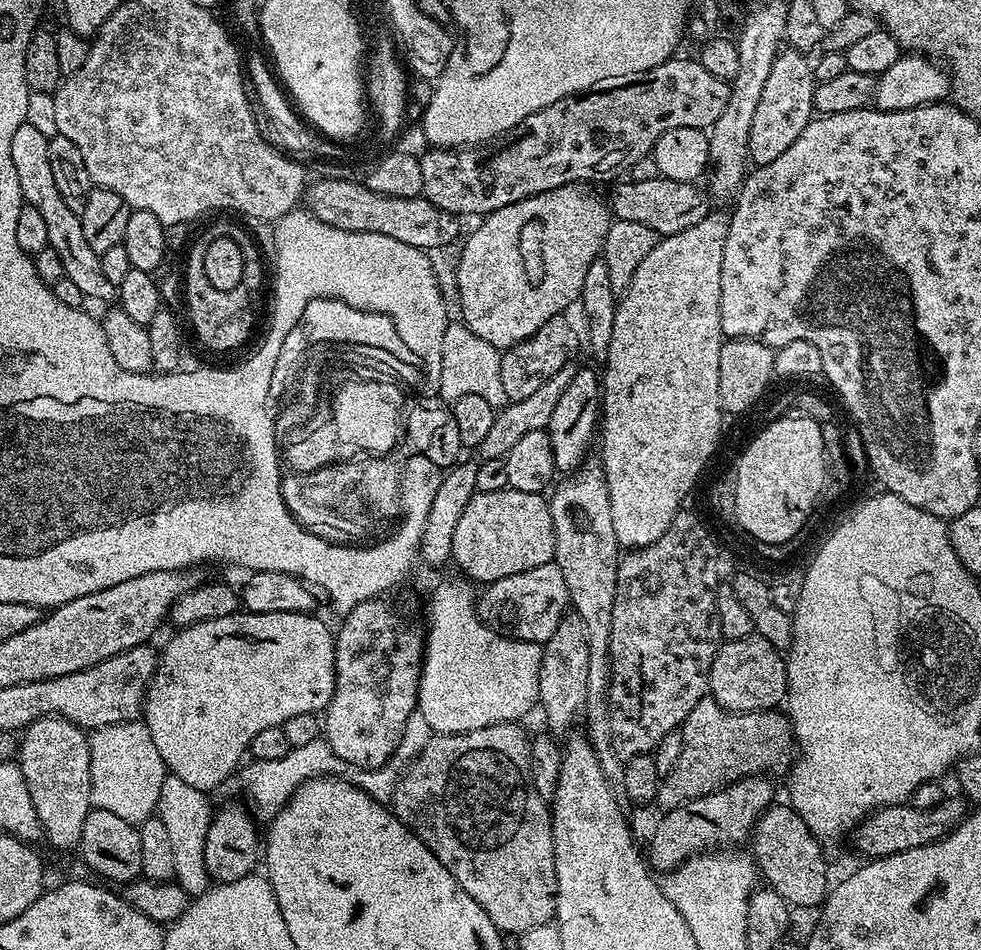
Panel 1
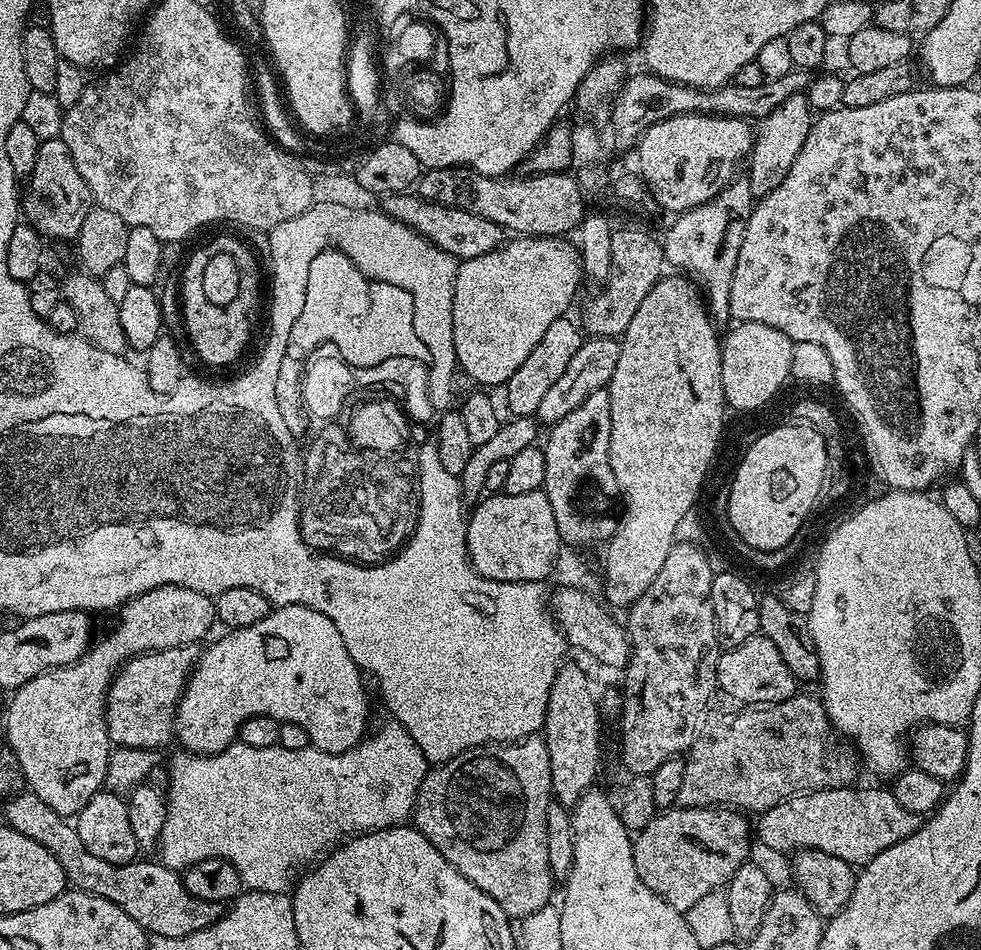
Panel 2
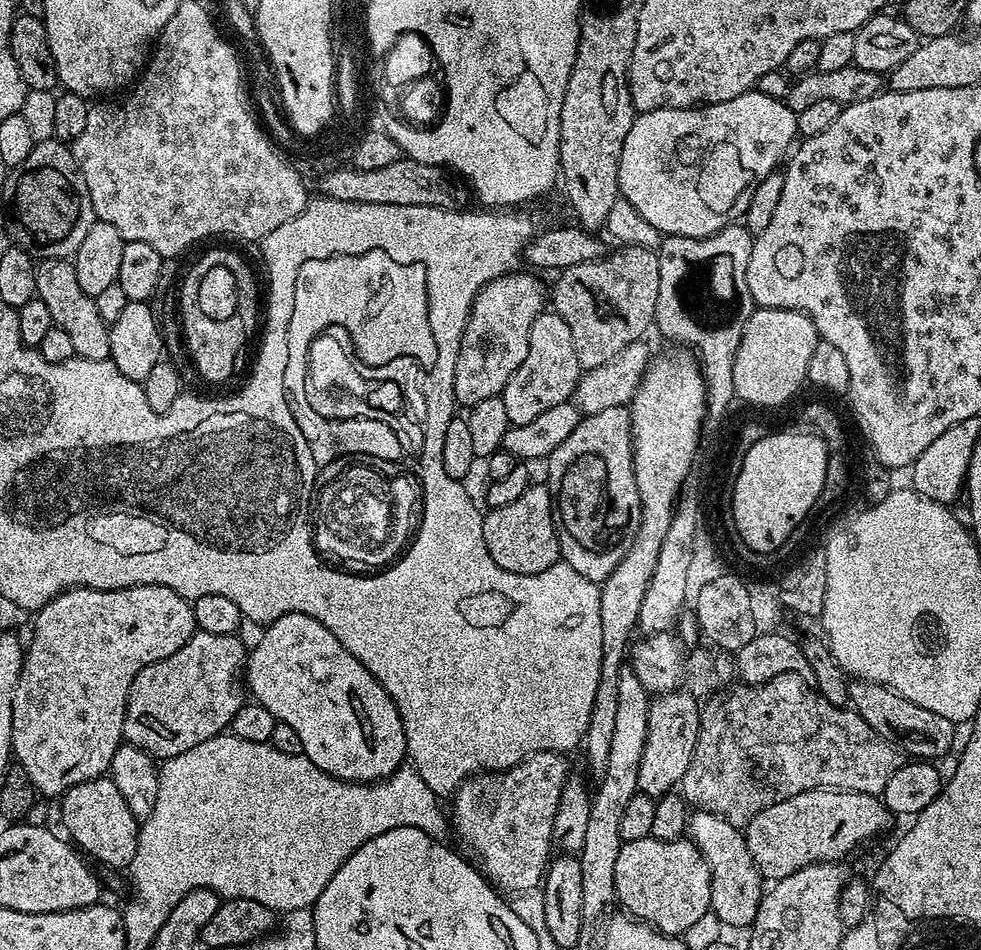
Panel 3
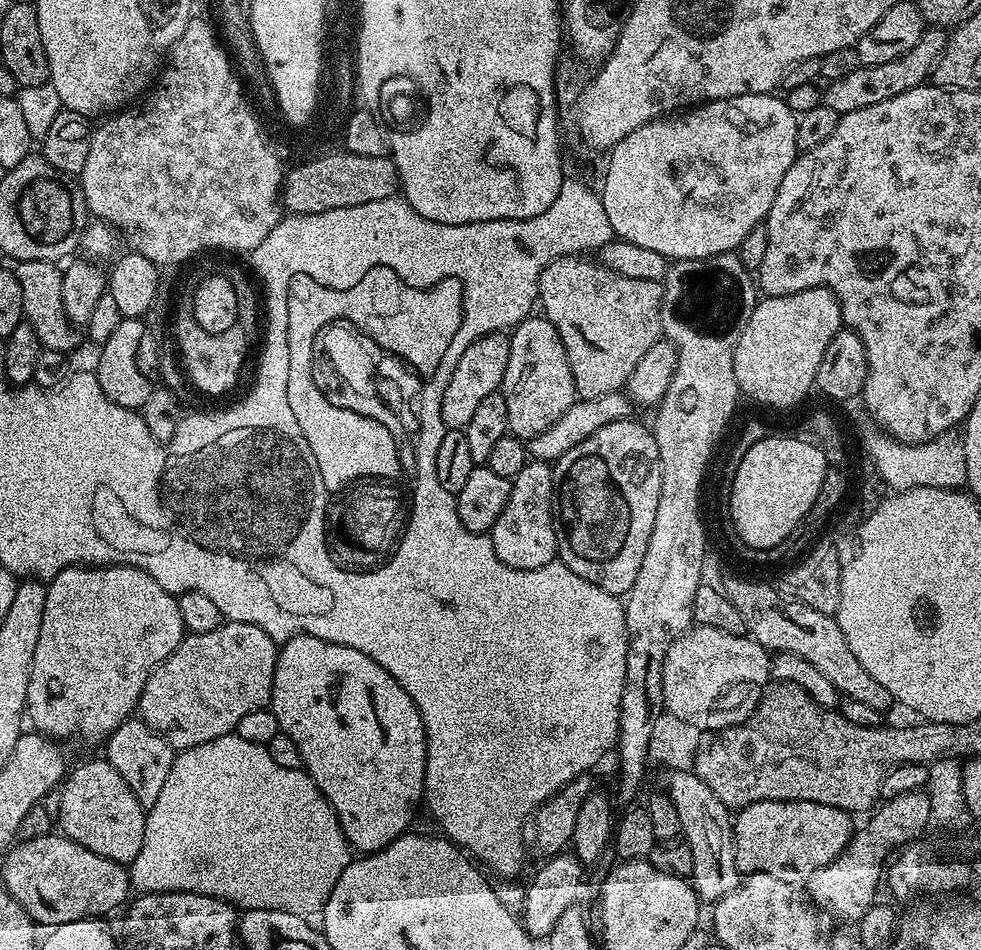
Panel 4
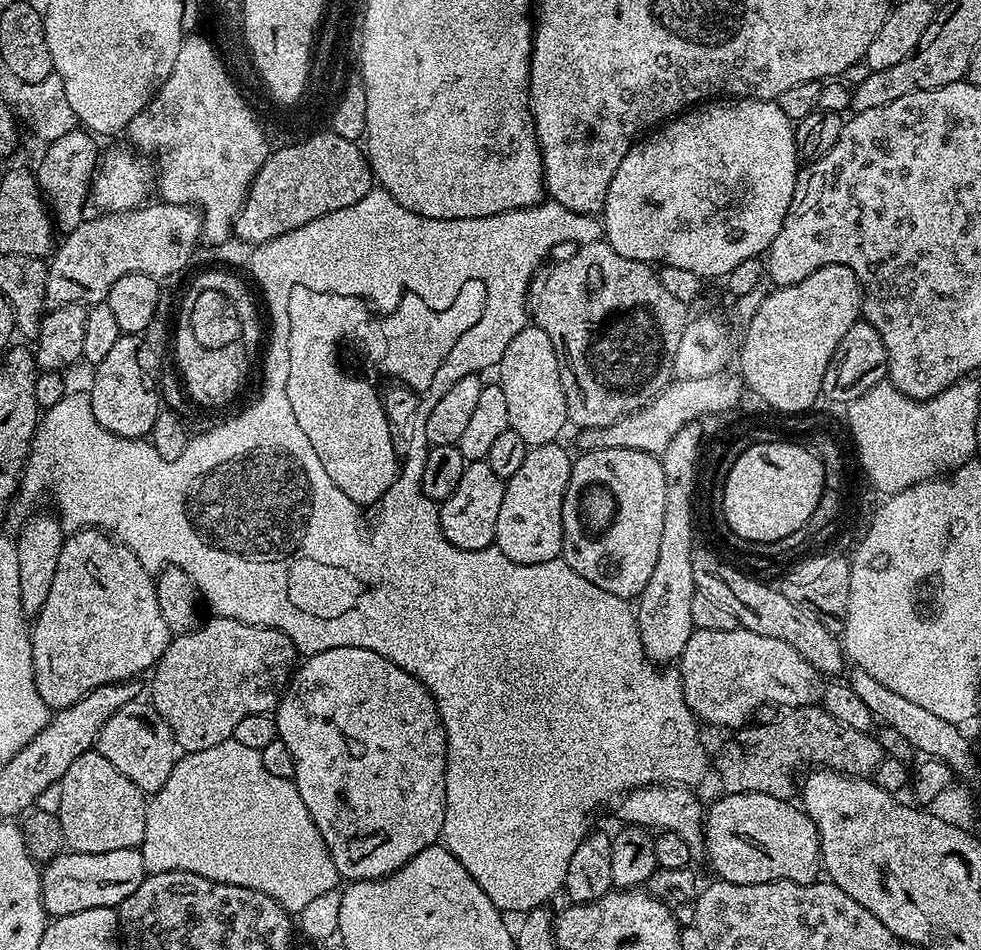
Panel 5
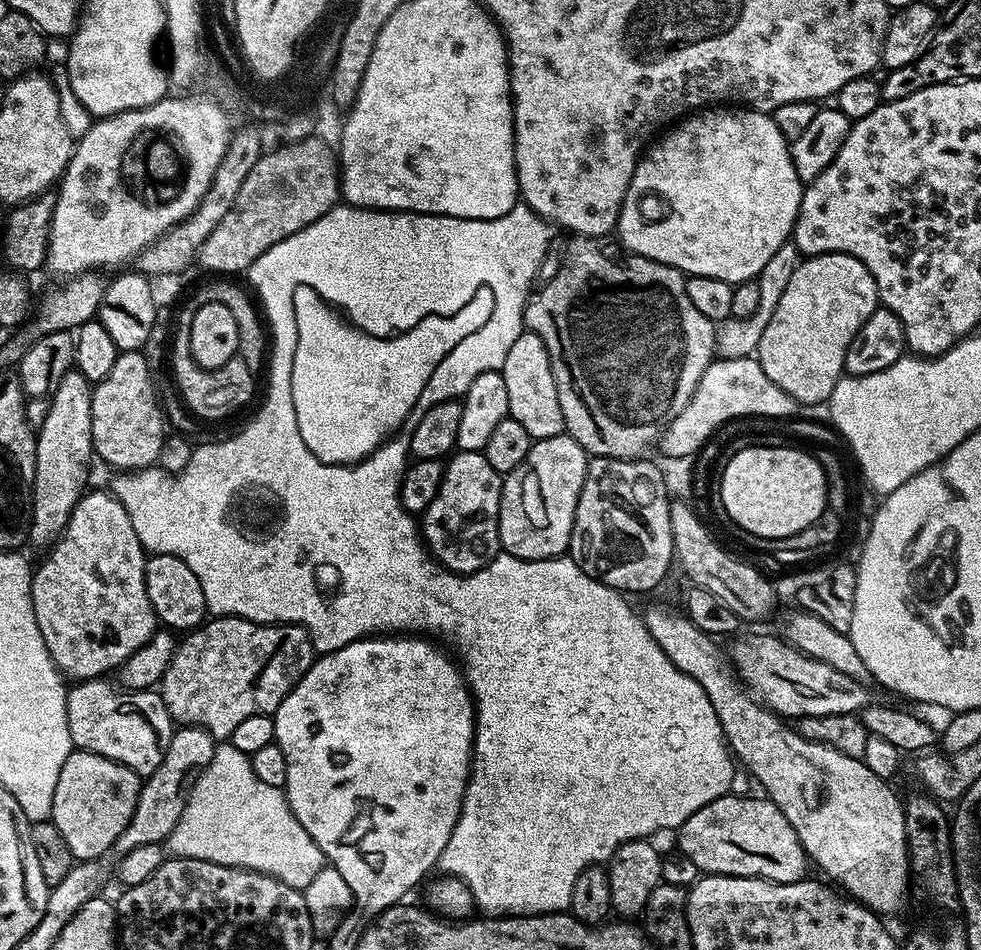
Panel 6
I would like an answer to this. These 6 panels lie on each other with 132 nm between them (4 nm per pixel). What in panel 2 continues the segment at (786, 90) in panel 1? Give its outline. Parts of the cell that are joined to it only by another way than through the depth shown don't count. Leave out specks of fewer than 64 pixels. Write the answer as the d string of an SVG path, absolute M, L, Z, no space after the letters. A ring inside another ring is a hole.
M797 94L786 98L786 102L782 102L755 125L752 150L746 157L746 175L753 197L765 196L770 194L770 190L774 190L774 186L782 186L782 178L790 174L794 158L798 158L802 146L806 146L806 138L813 123L814 113L812 107L808 105L807 95Z

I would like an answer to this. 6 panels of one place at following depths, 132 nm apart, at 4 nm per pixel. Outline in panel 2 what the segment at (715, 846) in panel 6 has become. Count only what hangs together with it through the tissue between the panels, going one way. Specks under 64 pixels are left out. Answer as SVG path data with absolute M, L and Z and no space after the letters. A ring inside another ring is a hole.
M887 787L819 788L817 792L802 792L791 796L770 810L759 813L754 832L772 852L795 853L801 848L813 848L822 854L842 858L853 866L868 864L882 850L890 850L902 838L910 838L920 829L922 817L898 806L894 794Z

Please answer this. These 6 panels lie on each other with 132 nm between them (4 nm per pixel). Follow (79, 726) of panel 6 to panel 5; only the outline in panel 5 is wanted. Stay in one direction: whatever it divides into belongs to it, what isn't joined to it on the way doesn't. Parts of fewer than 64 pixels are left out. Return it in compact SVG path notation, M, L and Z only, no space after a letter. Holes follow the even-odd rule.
M133 702L118 710L114 718L102 726L94 748L102 754L102 758L106 758L106 762L114 765L114 770L126 774L138 790L154 794L166 786L166 778L170 778L170 770L174 770L178 759L178 749L170 726L166 726L156 709L151 703L140 703Z

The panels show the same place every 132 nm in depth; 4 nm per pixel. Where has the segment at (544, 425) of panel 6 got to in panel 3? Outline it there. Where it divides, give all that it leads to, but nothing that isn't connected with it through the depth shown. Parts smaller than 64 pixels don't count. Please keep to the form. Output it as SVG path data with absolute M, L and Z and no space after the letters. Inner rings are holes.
M555 310L540 312L538 318L534 318L534 326L530 326L530 346L526 350L526 359L522 361L522 366L518 366L518 370L514 370L502 393L509 425L525 424L538 418L538 414L545 410L569 403L581 375L570 326L566 326L564 319Z

